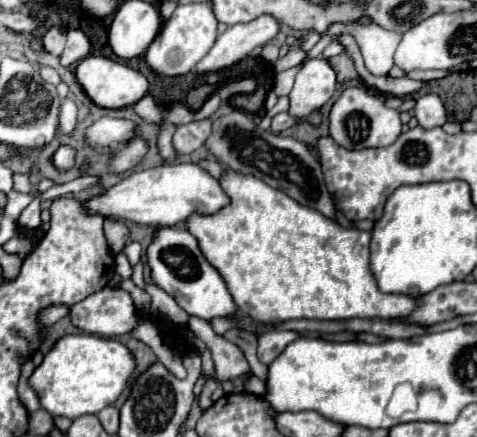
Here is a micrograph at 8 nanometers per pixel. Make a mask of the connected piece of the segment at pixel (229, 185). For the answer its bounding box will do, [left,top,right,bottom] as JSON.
[187,169,417,325]

